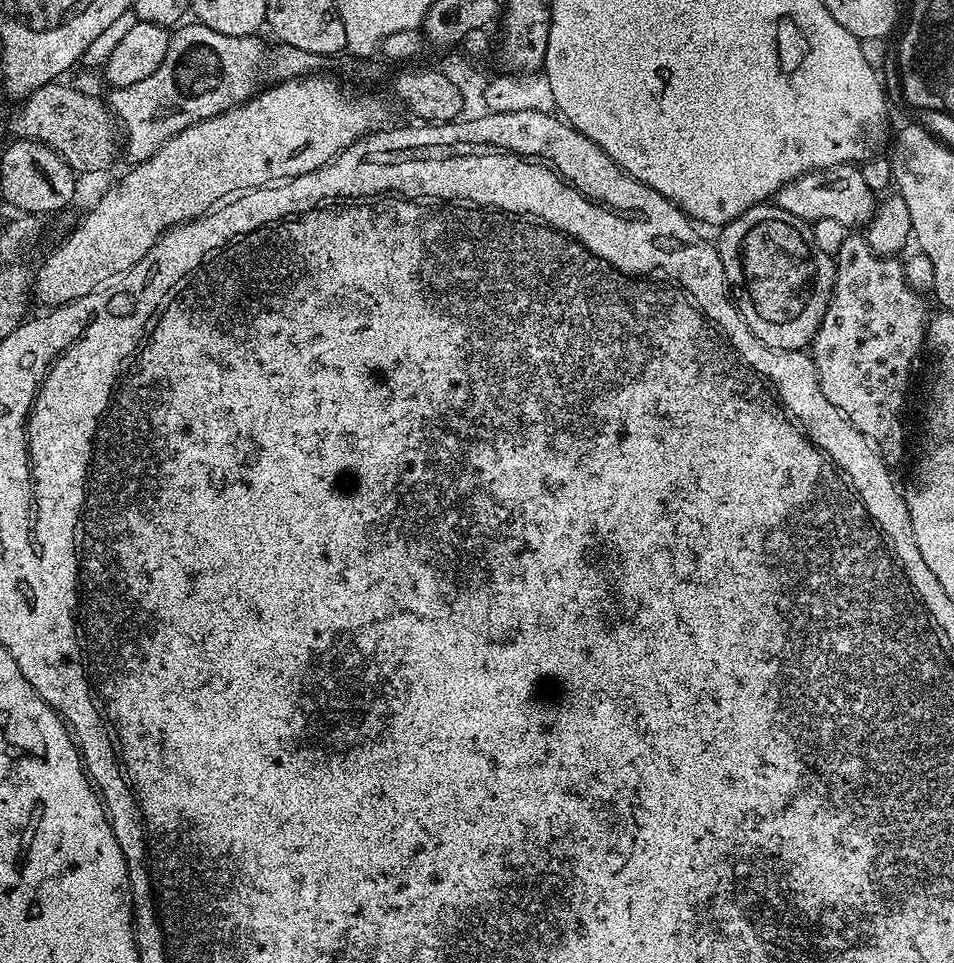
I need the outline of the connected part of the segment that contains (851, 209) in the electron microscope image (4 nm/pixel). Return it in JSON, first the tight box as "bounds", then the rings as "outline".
{"bounds":[774,163,877,230],"outline":[[[855,163],[839,164],[833,168],[823,168],[817,172],[807,172],[789,184],[784,184],[776,191],[774,203],[777,208],[786,210],[786,214],[794,214],[799,220],[813,221],[830,218],[833,222],[842,222],[849,230],[867,225],[876,212],[877,197],[866,186],[859,167]]]}

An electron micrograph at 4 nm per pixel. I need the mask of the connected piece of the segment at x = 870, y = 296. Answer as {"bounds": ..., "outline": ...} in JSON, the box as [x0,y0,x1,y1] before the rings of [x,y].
{"bounds":[810,234,930,465],"outline":[[[849,234],[836,261],[836,281],[826,314],[810,345],[822,394],[878,449],[889,465],[904,456],[904,403],[912,363],[925,347],[930,311],[908,285],[899,259],[876,256],[867,239]]]}

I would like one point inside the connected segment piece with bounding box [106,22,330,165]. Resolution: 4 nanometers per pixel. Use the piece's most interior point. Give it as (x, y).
(204, 74)

